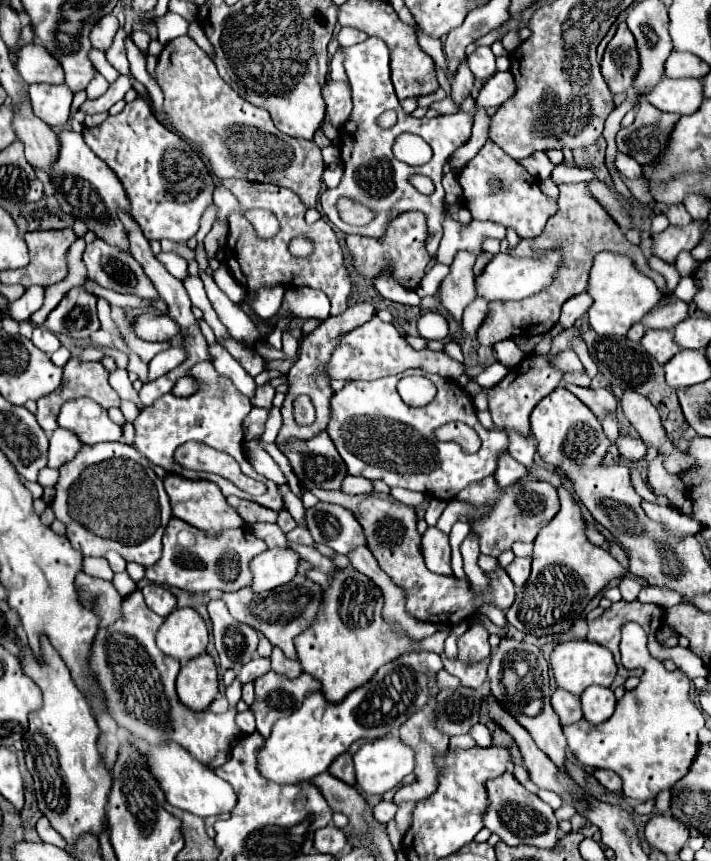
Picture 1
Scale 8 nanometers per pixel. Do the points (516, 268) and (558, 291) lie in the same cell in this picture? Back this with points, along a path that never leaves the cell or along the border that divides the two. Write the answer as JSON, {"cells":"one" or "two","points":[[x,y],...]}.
{"cells":"two","points":[[516,300],[522,300],[530,297],[530,295],[538,294],[542,289],[549,287],[561,261]]}

